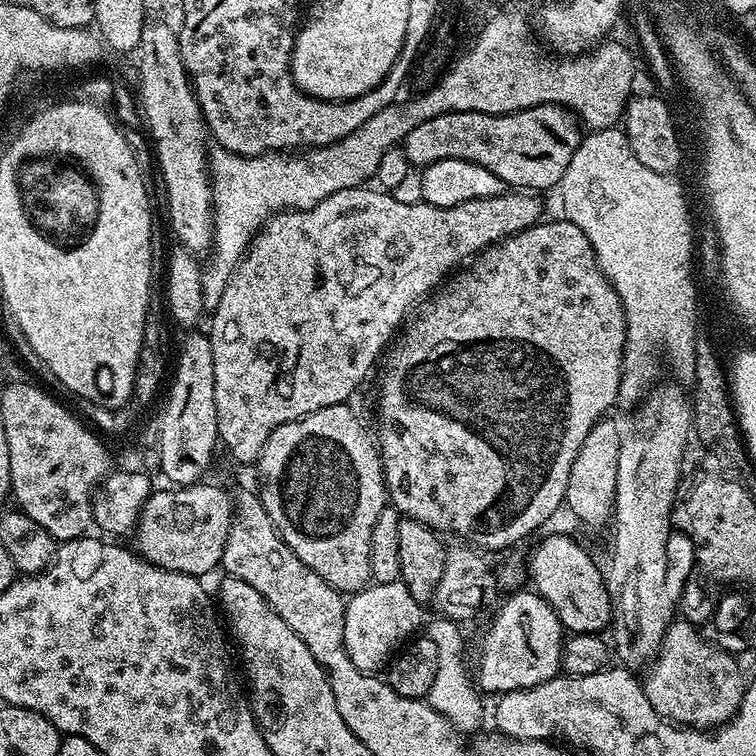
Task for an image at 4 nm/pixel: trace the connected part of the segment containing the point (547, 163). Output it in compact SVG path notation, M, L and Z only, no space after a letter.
M539 104L501 116L481 112L438 114L438 118L422 122L422 126L414 126L403 140L402 149L408 163L420 170L427 164L458 158L486 166L486 170L498 174L509 189L540 190L536 188L555 189L559 185L581 139L582 125L571 108Z

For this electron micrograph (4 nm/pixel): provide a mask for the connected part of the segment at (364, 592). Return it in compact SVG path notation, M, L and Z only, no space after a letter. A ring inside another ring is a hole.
M400 580L394 583L373 583L353 593L344 607L346 621L343 642L354 666L373 674L385 669L401 646L416 632L414 630L422 620L422 612L422 606Z

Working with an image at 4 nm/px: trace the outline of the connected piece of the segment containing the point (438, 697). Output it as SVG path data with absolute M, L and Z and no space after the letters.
M439 618L426 630L426 636L432 639L438 648L438 670L434 682L426 697L428 704L442 718L446 718L461 734L472 732L484 716L484 704L477 685L470 677L470 670L464 666L464 636L460 633L461 625L449 618Z

